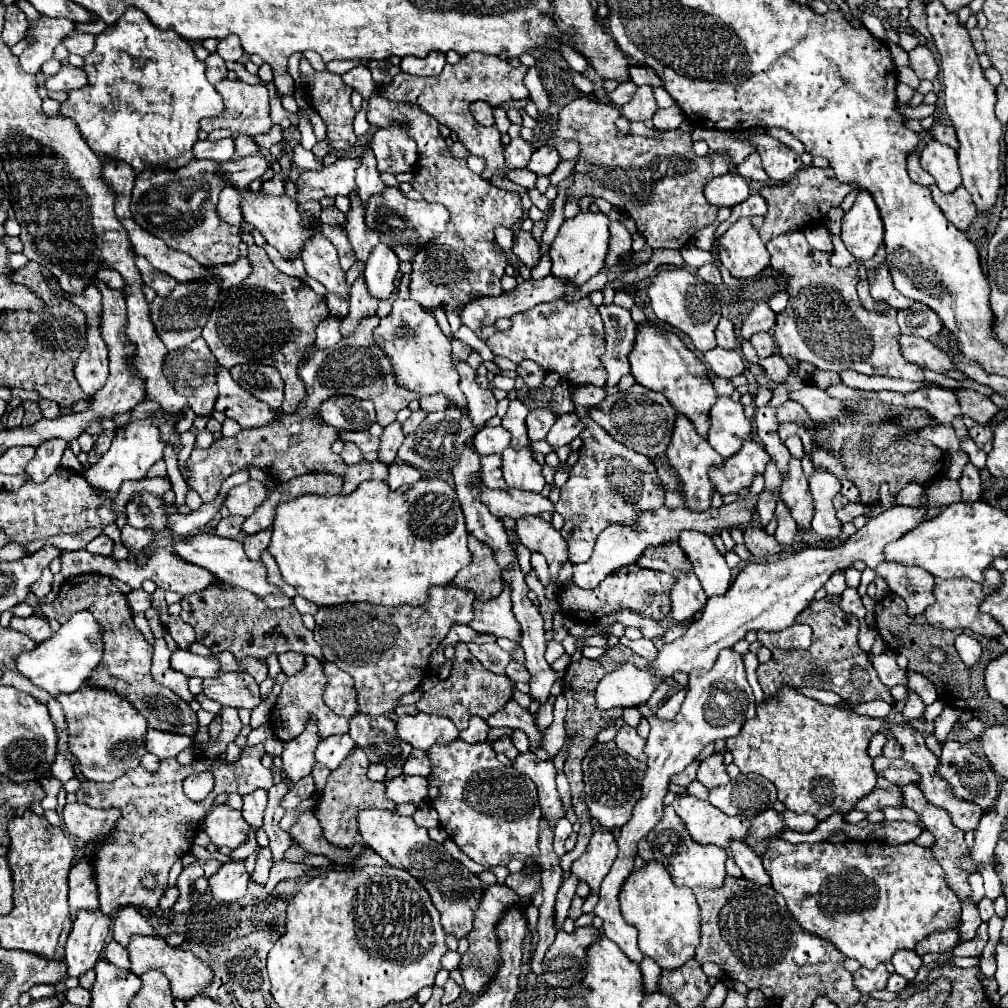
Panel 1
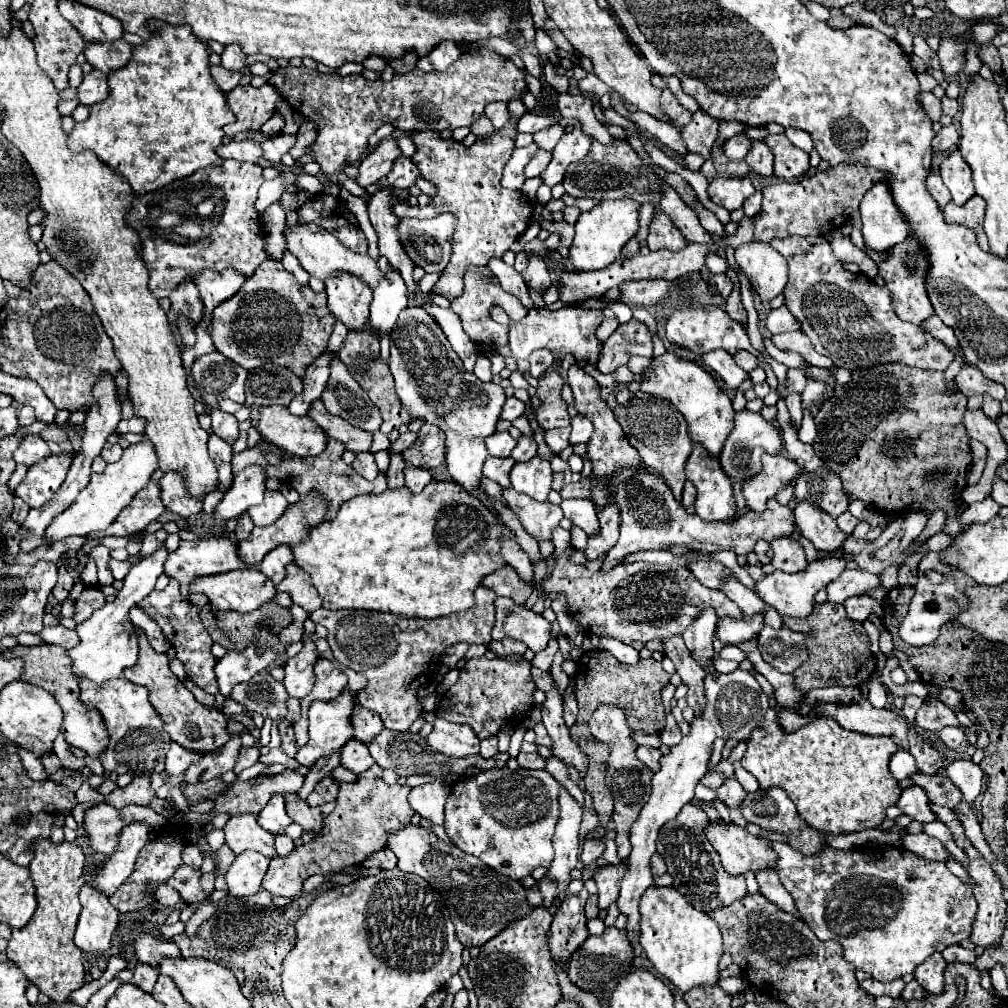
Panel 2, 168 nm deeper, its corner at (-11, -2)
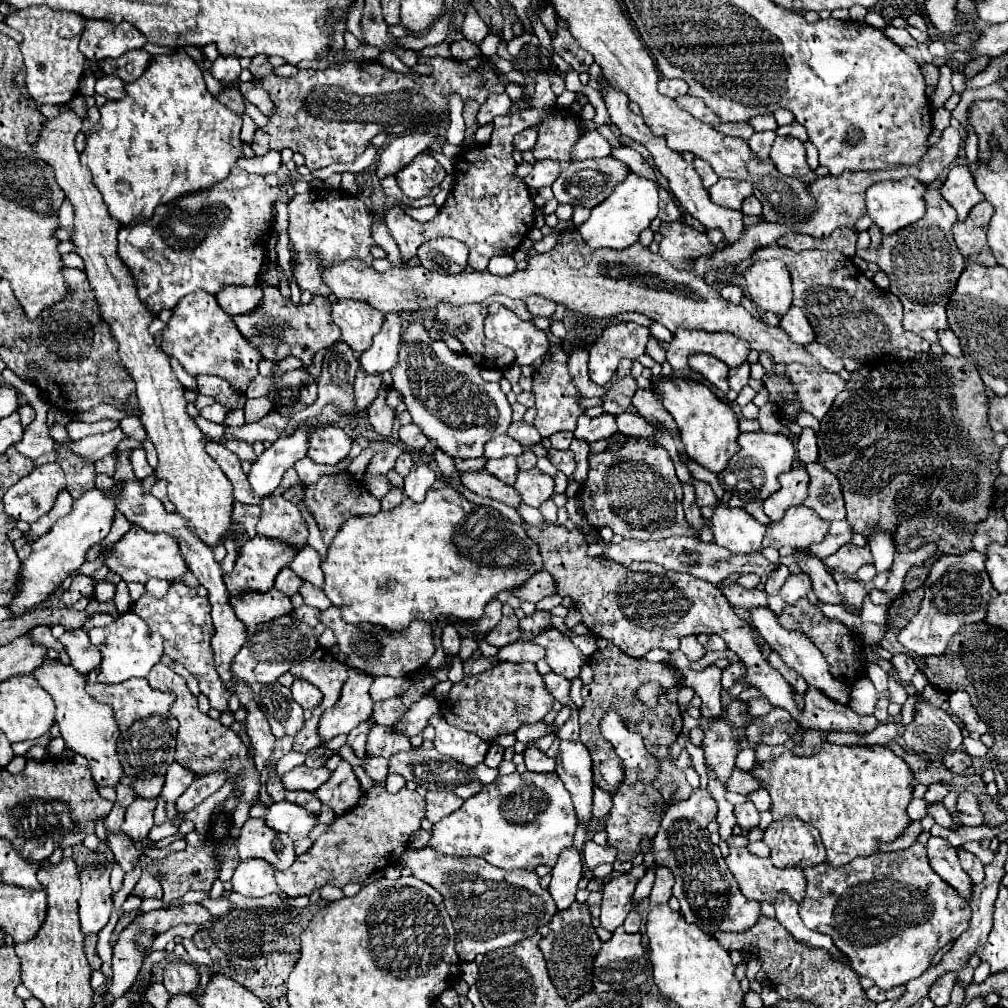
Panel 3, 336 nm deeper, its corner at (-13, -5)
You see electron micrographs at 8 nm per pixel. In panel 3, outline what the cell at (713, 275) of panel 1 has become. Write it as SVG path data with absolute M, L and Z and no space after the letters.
M726 285L726 287L720 291L720 295L722 295L726 301L738 305L738 303L742 301L742 297L744 297L744 291L742 291L740 287L736 287L736 285Z

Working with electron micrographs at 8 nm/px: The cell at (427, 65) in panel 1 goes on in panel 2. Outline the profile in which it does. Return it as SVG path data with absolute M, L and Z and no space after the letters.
M446 40L444 44L438 44L428 56L418 58L417 67L422 72L442 72L446 70L454 60L458 60L460 52L458 46L452 44L450 40Z

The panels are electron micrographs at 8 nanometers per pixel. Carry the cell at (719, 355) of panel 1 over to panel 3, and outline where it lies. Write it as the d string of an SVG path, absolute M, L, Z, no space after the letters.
M690 355L688 365L720 391L728 391L728 367L722 361L714 359L712 355Z

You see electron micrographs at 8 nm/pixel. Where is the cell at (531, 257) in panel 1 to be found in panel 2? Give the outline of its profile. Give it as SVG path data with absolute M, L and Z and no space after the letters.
M528 252L528 268L526 272L522 274L522 278L526 280L526 284L538 292L546 290L550 284L552 284L552 278L550 278L550 272L548 272L548 266L544 262L544 256L538 254L538 252Z

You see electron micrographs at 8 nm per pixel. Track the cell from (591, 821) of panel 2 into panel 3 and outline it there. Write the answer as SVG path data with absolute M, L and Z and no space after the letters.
M594 787L594 821L604 819L610 813L612 807L612 795L602 791L600 787Z

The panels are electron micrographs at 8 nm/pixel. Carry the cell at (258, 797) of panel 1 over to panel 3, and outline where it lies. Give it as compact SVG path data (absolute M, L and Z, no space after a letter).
M290 801L274 803L266 815L268 827L274 827L276 831L290 835L290 839L294 841L298 841L300 837L308 837L316 823L318 815L314 811L306 811L304 807L298 807Z

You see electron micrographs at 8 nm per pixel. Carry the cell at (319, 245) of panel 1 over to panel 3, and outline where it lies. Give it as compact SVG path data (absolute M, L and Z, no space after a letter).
M342 299L332 305L332 319L342 331L342 339L356 353L364 353L372 345L372 337L382 329L384 315L368 303Z

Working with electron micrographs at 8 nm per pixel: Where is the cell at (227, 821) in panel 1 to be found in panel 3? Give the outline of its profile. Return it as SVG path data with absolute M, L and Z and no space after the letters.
M248 819L238 839L240 859L260 857L274 869L288 869L296 861L294 843L286 833L270 829L264 819Z

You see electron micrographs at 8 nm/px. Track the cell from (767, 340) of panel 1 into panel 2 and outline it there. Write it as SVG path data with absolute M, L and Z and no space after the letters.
M800 330L776 334L776 336L772 336L772 342L774 342L776 348L780 348L780 350L798 352L798 354L800 354L808 364L812 364L812 366L822 366L822 368L832 368L832 366L834 366L832 360L828 360L826 356L818 354L818 352L812 348L808 336L804 336Z

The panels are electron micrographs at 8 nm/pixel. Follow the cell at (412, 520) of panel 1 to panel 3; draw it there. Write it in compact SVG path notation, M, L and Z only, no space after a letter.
M454 487L430 489L422 503L406 497L400 507L394 507L394 511L348 519L328 547L328 557L322 563L326 575L324 593L332 605L340 607L342 617L354 625L374 623L388 631L402 631L414 619L430 623L440 615L452 615L460 621L480 619L490 599L496 599L500 591L522 587L542 569L544 563L540 549L520 525L512 523L492 507L466 501Z

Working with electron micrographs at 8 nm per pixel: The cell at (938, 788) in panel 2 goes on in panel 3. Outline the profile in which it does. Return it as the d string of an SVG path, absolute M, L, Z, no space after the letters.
M962 791L958 797L958 817L960 817L962 825L968 825L968 827L986 825L984 813L980 811L980 803L978 803L976 795L970 791Z

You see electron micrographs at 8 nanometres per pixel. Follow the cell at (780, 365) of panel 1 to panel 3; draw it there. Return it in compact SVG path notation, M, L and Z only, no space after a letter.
M804 429L798 437L798 459L802 465L818 461L818 447L816 447L816 435L810 429Z

